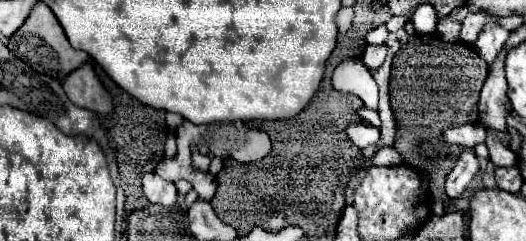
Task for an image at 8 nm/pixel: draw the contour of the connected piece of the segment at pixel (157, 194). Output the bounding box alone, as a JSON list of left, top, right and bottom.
[142,173,178,207]

